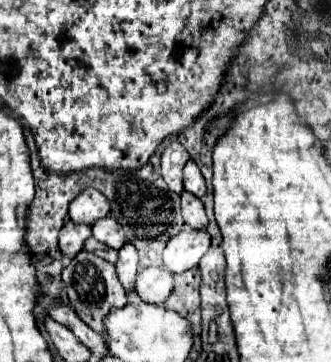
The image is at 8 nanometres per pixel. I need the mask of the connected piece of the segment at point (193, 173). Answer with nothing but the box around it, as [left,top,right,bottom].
[184,160,206,198]

